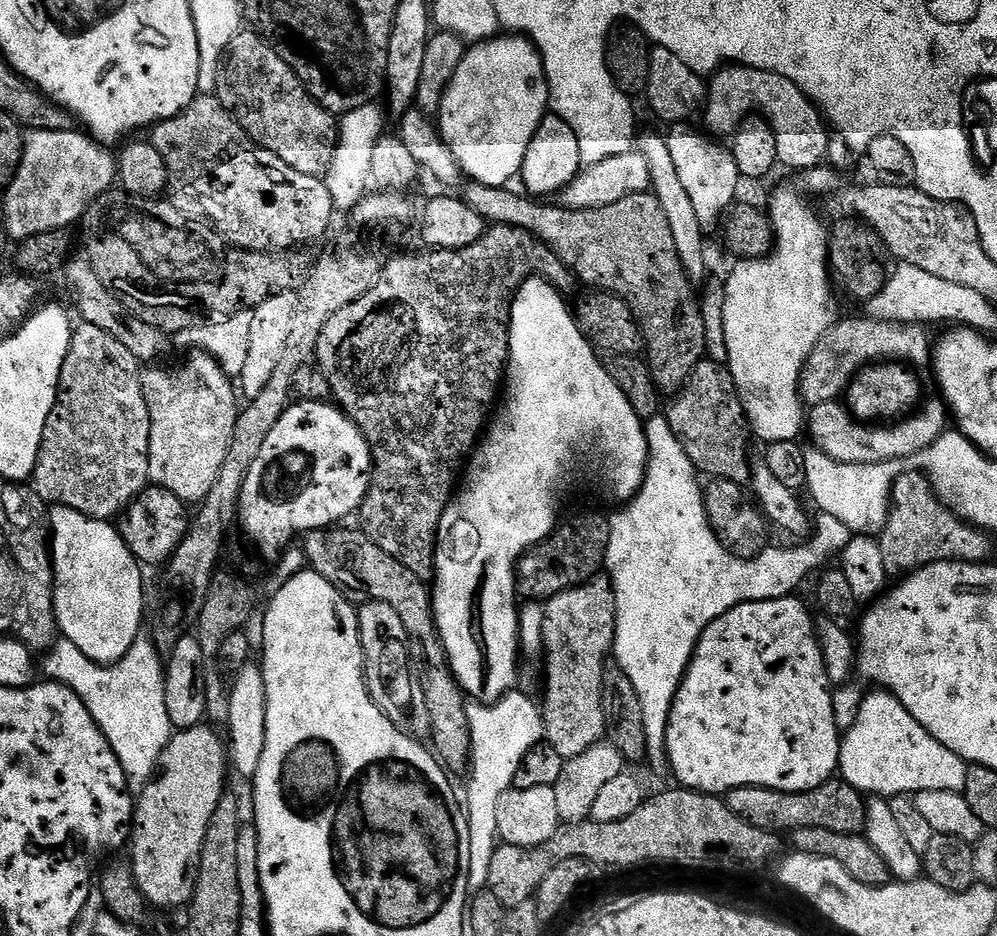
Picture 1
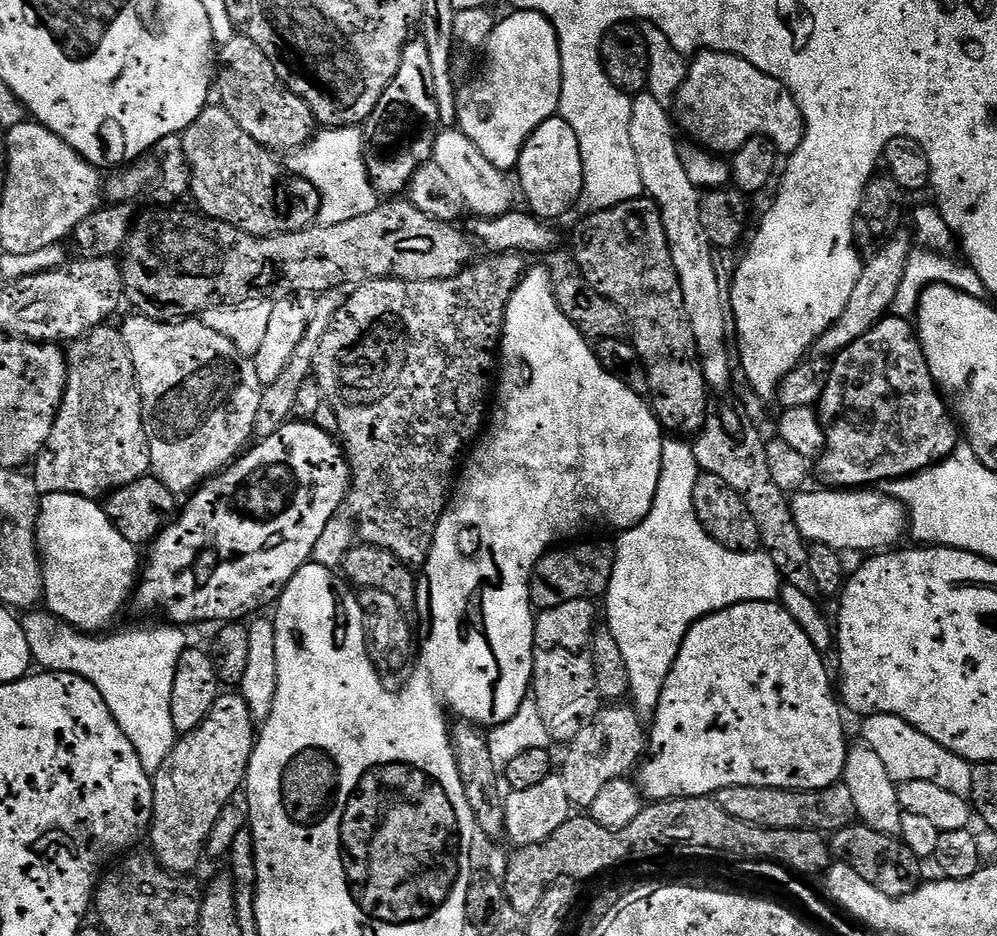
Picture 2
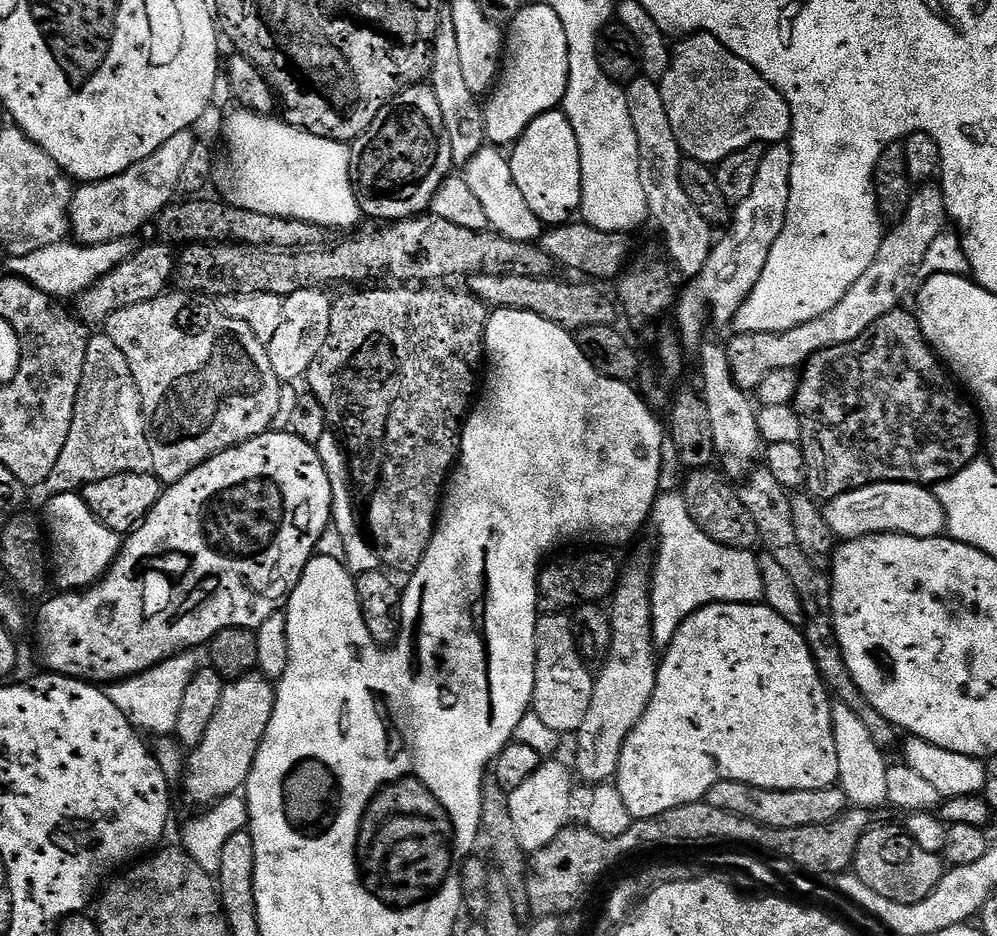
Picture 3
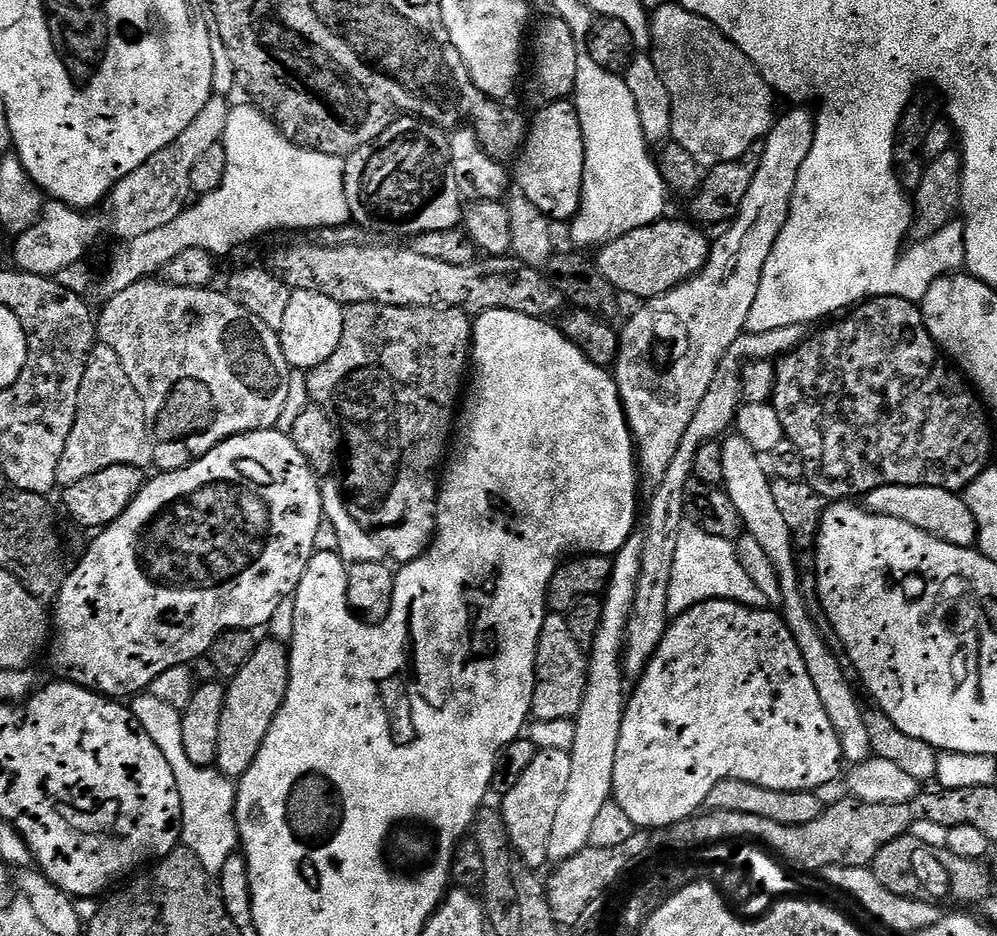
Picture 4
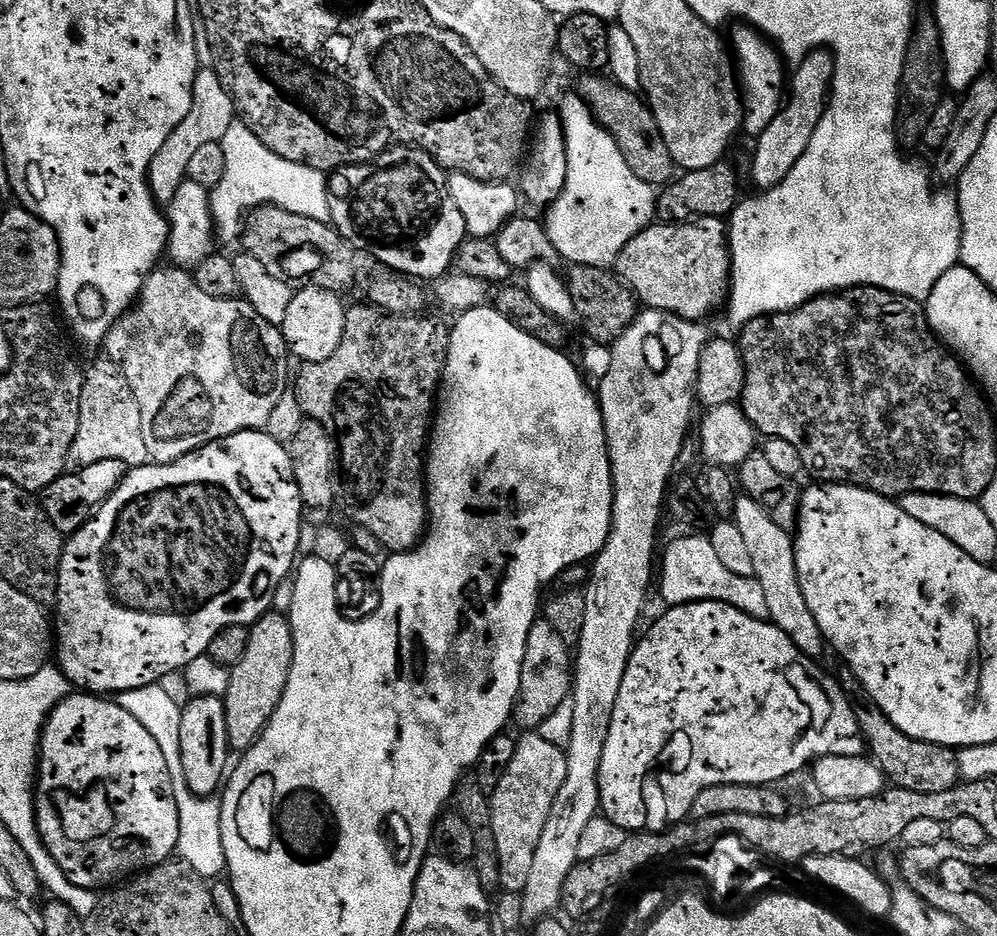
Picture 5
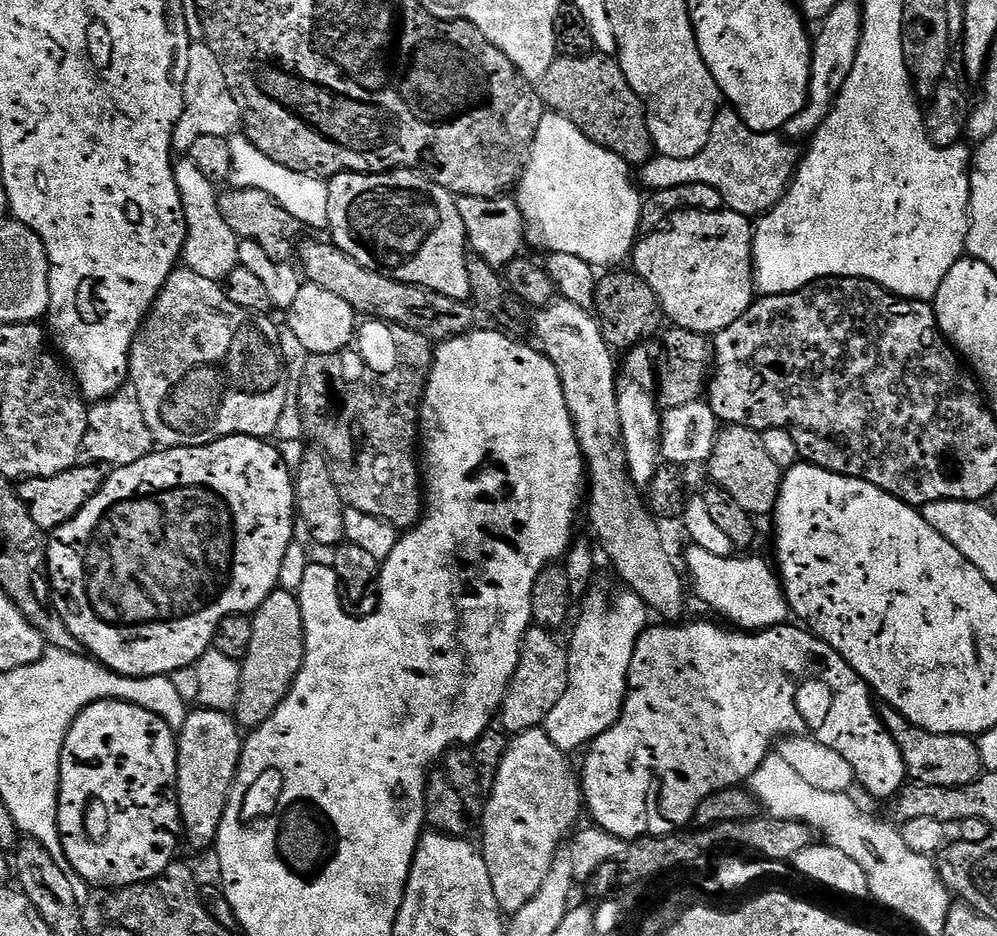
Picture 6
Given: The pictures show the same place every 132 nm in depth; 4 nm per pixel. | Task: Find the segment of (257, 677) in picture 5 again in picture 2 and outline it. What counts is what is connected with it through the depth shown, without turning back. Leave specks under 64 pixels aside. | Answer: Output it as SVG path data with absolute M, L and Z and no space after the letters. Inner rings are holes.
M228 690L221 694L210 706L210 714L193 732L183 733L176 745L170 750L166 762L158 766L152 776L152 836L151 855L167 870L177 874L192 874L200 864L200 855L205 855L208 839L214 830L214 822L223 814L224 809L233 803L232 795L245 787L248 779L248 767L252 751L256 749L258 735L257 721L250 714L250 706L246 706L243 696Z

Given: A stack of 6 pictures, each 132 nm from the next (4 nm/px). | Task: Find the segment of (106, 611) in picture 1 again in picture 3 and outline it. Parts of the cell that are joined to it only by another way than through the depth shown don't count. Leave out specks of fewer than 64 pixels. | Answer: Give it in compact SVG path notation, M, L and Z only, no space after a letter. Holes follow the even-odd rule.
M57 492L48 504L48 524L46 520L46 544L50 549L50 568L54 573L54 584L60 590L83 590L91 588L106 575L122 547L121 537L107 528L86 506L83 495L74 492Z

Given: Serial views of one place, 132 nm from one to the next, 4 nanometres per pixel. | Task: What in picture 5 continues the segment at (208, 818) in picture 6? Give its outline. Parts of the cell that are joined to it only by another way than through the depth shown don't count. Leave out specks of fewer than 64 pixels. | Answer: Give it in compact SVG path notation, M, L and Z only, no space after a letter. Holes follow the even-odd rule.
M198 696L189 700L182 710L182 774L186 774L186 786L195 796L215 797L221 791L229 771L228 731L224 701L218 696Z

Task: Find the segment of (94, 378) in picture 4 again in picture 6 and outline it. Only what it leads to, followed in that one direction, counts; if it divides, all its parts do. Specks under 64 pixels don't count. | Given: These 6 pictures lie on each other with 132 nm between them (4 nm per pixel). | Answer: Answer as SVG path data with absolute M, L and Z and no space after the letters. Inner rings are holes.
M128 382L106 400L93 403L88 409L88 425L82 453L85 461L97 466L125 468L154 451L154 441L146 418L142 418L142 402L138 402L138 390Z

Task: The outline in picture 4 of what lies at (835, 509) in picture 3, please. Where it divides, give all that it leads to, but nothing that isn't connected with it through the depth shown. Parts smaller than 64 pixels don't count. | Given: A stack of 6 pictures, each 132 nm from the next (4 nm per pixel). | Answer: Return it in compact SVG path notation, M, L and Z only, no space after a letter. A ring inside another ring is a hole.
M882 486L863 497L862 504L869 512L902 518L902 522L910 522L910 526L918 526L918 530L954 546L971 548L978 540L974 514L969 510L963 495L955 492L926 486Z

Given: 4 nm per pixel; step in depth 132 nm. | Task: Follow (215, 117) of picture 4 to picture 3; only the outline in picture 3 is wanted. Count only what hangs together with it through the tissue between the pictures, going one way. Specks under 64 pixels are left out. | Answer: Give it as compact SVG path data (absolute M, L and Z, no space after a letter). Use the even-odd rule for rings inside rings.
M191 131L174 134L174 138L170 138L154 154L150 154L150 158L130 166L130 170L126 170L114 178L96 180L92 184L81 183L73 191L70 210L68 211L68 223L75 243L101 244L111 240L127 240L135 237L137 235L135 232L140 227L155 221L160 212L177 199L176 192L181 191L182 170L186 170L186 162L190 158L190 154L194 154L198 143L197 137L194 138L192 135Z

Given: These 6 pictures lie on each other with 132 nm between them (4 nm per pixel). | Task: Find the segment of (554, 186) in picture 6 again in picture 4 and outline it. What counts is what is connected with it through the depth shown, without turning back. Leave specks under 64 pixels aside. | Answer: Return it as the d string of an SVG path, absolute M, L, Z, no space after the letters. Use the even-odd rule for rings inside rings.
M584 58L581 59L578 65L576 74L576 86L574 89L574 107L576 109L576 116L580 120L580 129L584 135L584 175L583 185L580 190L579 209L576 212L574 219L571 221L572 226L572 240L576 244L596 244L595 246L603 246L610 240L617 240L620 236L625 236L630 230L638 230L647 224L655 224L656 221L665 219L666 212L664 212L664 188L666 189L666 180L662 175L661 169L654 161L648 157L650 145L644 138L644 131L640 125L638 118L638 110L634 102L627 83L617 73L607 72L602 66L598 66L593 60Z

